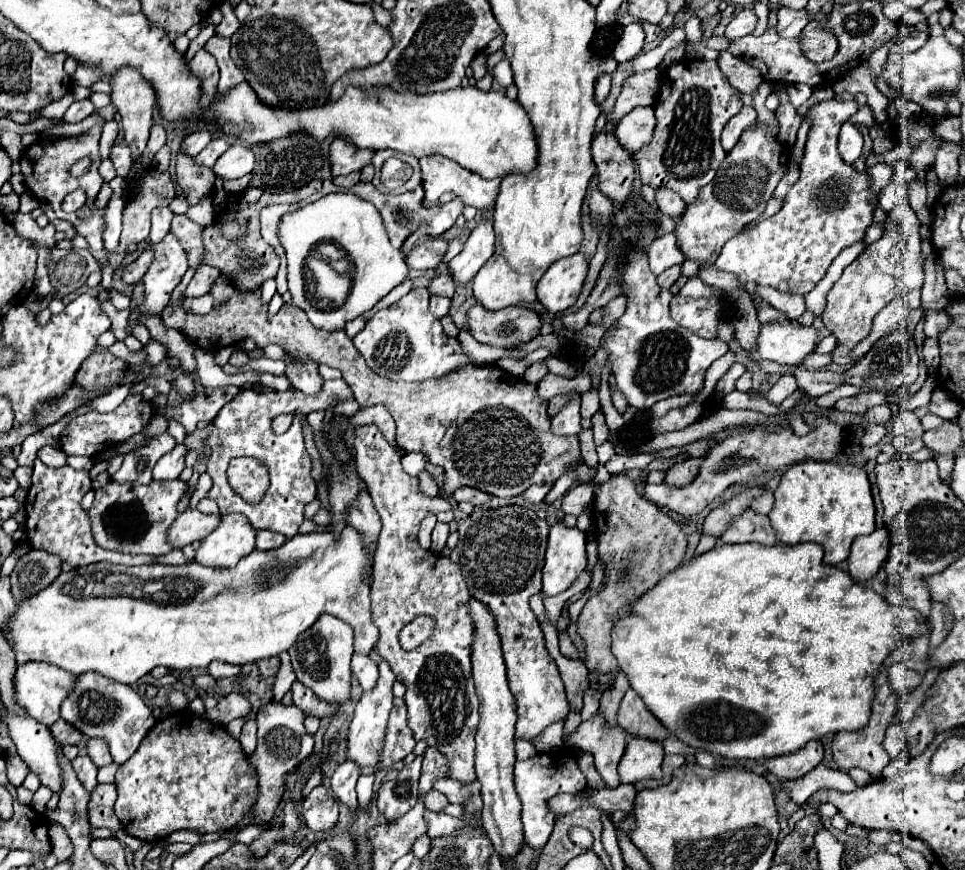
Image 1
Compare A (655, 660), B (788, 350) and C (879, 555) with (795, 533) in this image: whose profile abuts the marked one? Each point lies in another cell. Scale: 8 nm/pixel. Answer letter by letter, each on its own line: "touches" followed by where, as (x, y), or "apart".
A: touches (816, 544)
B: apart
C: touches (854, 539)

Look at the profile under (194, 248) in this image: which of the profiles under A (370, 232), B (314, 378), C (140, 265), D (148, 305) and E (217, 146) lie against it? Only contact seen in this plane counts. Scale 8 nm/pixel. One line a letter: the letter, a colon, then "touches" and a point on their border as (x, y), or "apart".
A: apart
B: apart
C: apart
D: touches (182, 246)
E: apart

